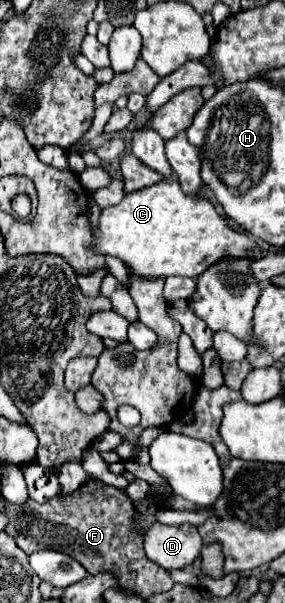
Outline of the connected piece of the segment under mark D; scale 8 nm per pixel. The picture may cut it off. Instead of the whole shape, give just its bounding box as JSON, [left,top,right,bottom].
[145,522,203,570]

